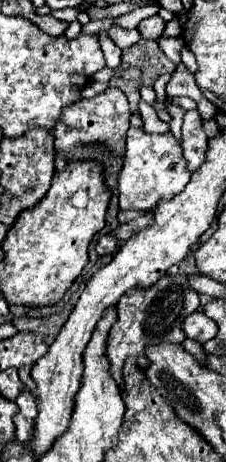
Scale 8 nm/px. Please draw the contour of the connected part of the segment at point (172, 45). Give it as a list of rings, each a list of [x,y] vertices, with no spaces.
[[[161,36],[158,40],[158,45],[163,50],[167,58],[171,60],[174,64],[179,64],[181,62],[181,50],[185,43],[183,39],[179,37],[164,37]]]

